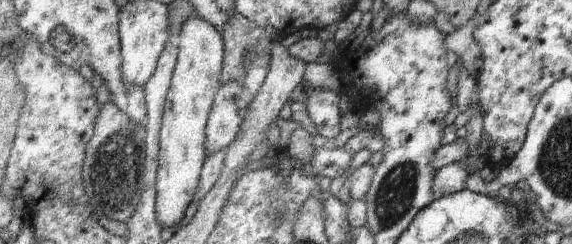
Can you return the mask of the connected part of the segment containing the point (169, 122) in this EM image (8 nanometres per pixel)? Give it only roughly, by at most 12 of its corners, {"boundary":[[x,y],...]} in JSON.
{"boundary":[[188,19],[160,133],[156,212],[175,228],[200,186],[224,36]]}

